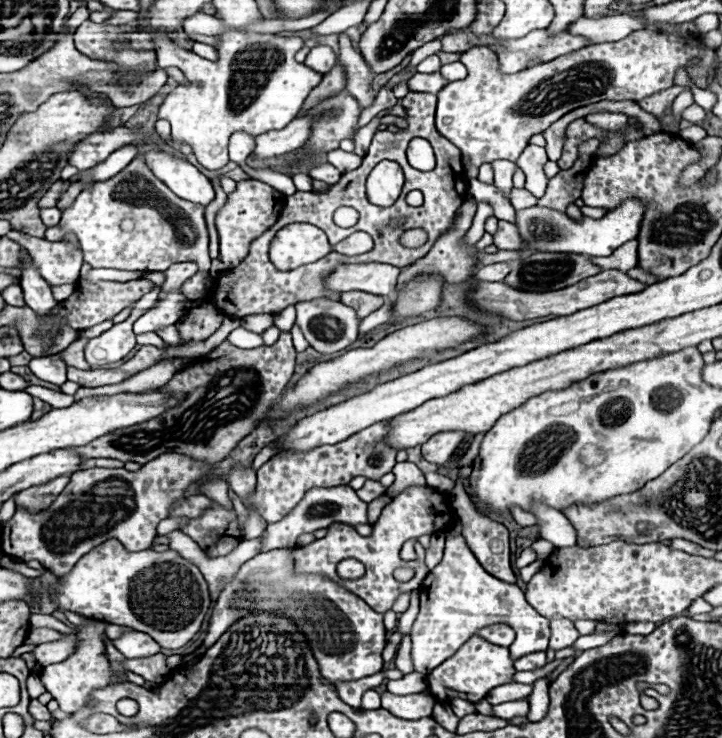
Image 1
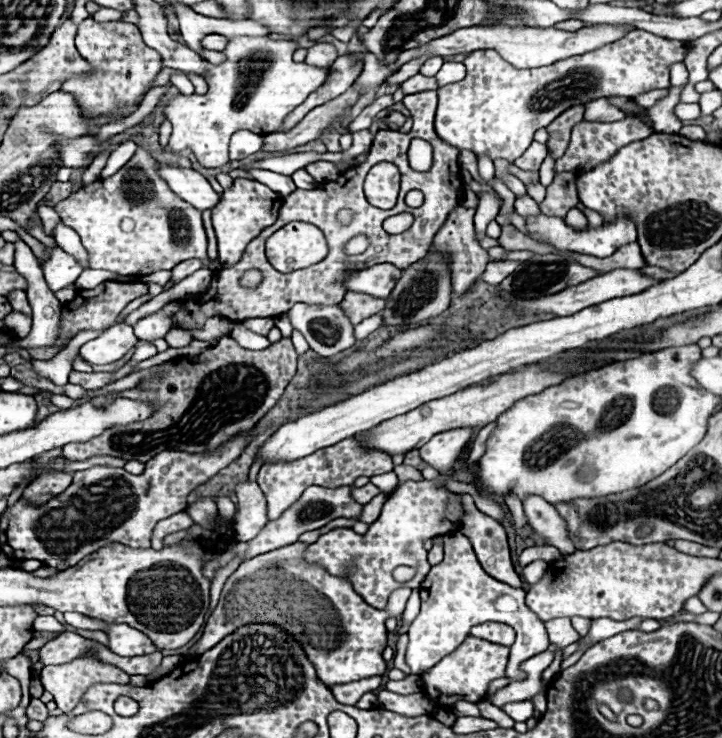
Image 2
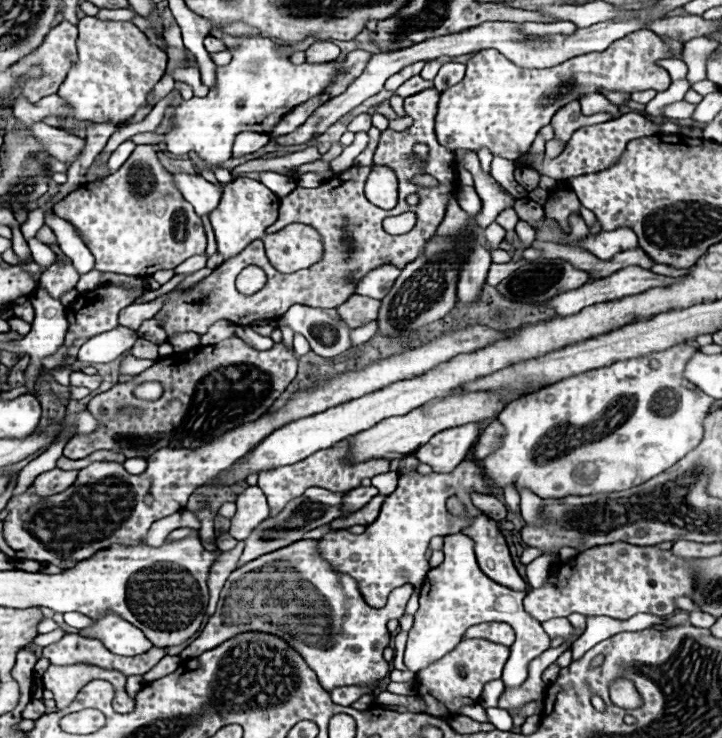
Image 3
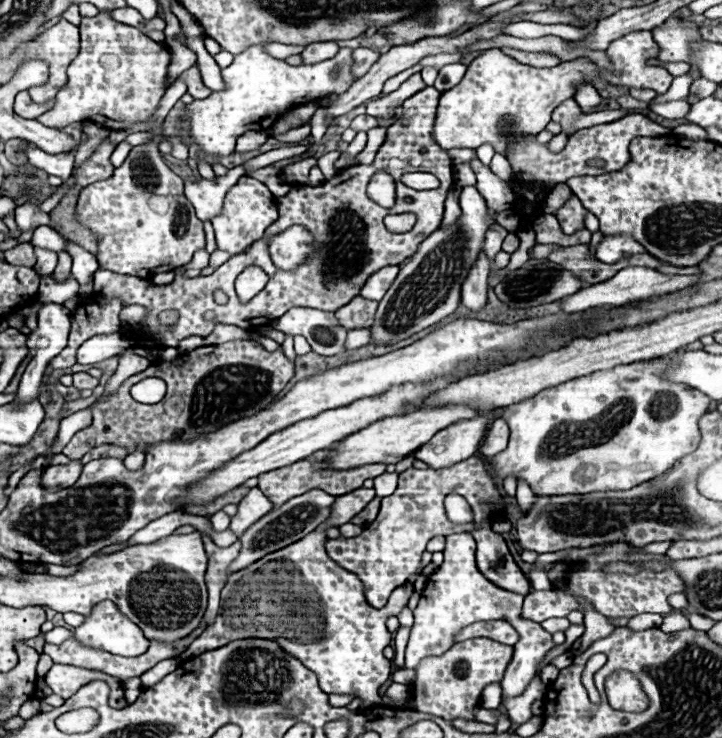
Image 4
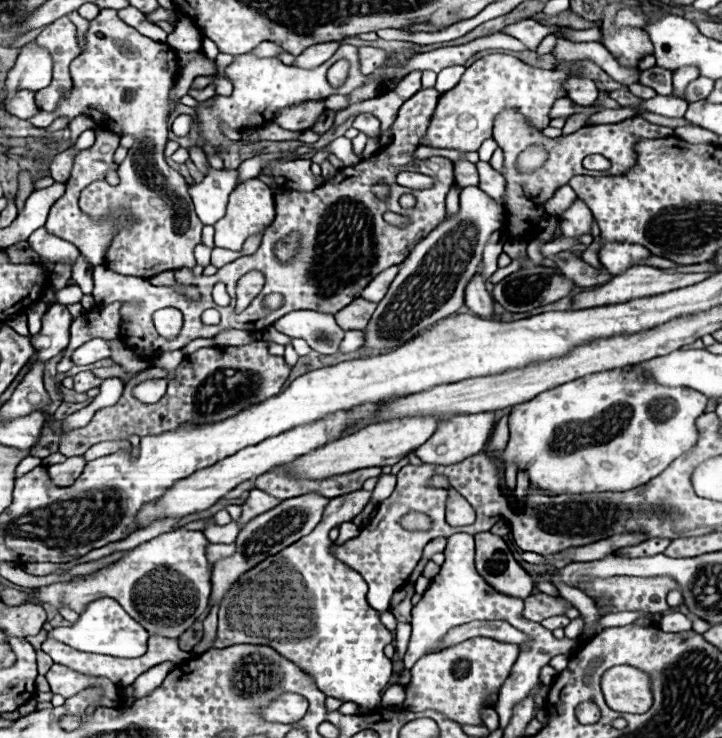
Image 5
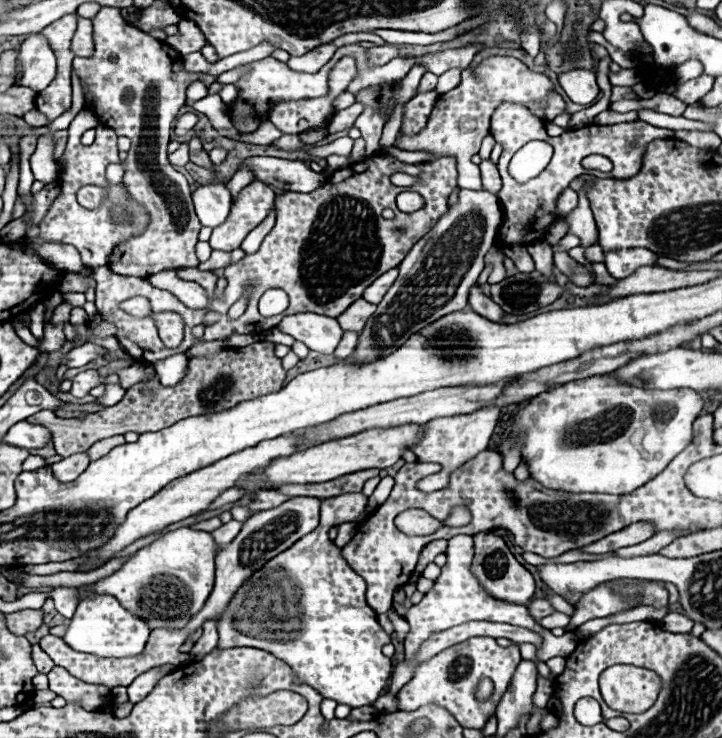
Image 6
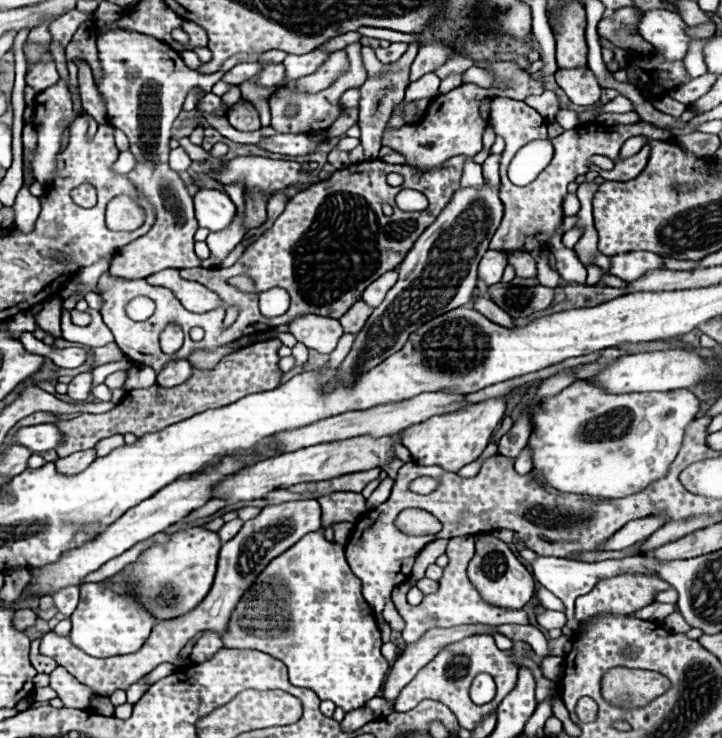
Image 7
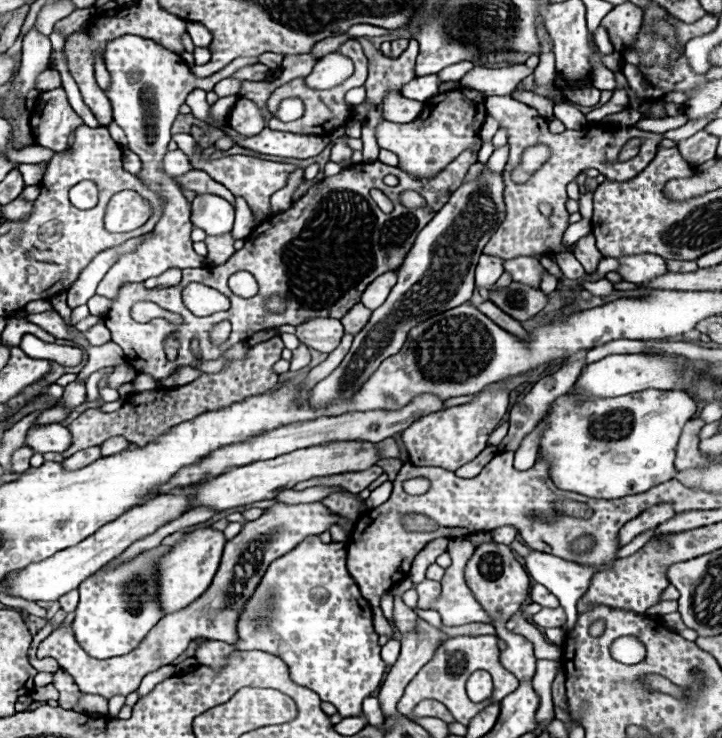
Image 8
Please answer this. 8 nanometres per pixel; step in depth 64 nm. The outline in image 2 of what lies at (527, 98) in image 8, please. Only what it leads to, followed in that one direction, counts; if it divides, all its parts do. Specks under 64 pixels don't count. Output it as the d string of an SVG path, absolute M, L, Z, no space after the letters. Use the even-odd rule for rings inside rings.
M578 104L576 108L568 108L568 112L562 112L560 118L556 118L550 126L548 126L548 148L552 152L554 158L560 158L570 142L570 132L572 128L584 120L584 108Z

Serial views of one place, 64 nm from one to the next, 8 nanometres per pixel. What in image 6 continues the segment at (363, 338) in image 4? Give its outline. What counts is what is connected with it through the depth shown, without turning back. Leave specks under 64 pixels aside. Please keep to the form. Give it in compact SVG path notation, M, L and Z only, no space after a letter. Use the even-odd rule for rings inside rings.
M344 332L344 336L342 336L338 348L334 350L334 356L336 356L338 360L348 358L348 356L354 352L356 344L358 344L358 334L356 334L356 332Z

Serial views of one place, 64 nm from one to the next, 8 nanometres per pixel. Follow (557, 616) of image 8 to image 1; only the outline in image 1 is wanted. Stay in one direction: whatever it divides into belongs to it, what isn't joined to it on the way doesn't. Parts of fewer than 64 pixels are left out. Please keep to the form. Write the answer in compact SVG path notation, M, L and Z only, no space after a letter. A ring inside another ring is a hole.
M560 618L560 620L550 622L550 648L552 650L562 650L562 648L572 646L578 636L580 634L570 620Z

